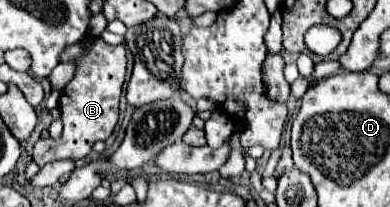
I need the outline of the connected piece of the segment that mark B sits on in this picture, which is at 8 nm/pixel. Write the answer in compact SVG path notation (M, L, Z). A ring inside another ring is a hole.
M95 38L89 54L81 56L81 52L83 52L83 42L65 48L65 52L61 55L61 62L67 60L77 62L77 72L61 94L60 112L63 130L59 140L37 140L33 148L35 162L53 162L65 158L81 160L93 150L93 144L97 140L107 140L117 124L119 96L123 90L125 70L127 70L127 48L125 44L109 46L101 38Z

